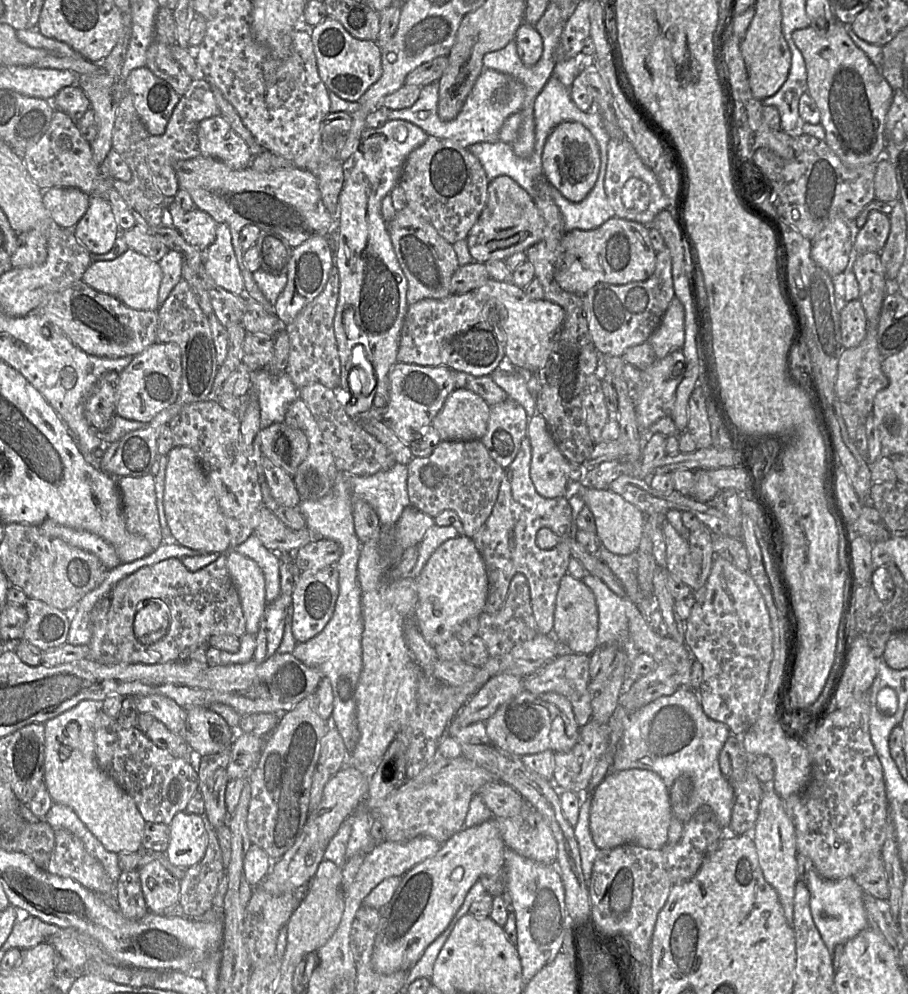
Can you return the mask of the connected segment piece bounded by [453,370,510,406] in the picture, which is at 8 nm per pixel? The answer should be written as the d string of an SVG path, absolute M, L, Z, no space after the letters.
M453 370L453 380L456 388L465 388L480 395L490 406L510 398L492 379L491 375L474 376L472 374Z

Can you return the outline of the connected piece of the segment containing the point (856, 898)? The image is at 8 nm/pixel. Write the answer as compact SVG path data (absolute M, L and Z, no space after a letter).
M816 870L809 872L806 884L814 923L832 958L836 945L845 944L870 927L863 903L864 892L851 877L829 880L821 877Z

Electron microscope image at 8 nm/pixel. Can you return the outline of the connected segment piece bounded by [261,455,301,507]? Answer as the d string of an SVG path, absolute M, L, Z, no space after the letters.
M262 455L262 468L273 497L282 505L298 507L301 500L293 477Z

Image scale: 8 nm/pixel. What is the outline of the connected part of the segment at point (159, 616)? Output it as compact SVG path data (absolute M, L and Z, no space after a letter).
M149 601L135 615L133 631L143 645L151 645L162 639L170 625L168 607L161 601Z

